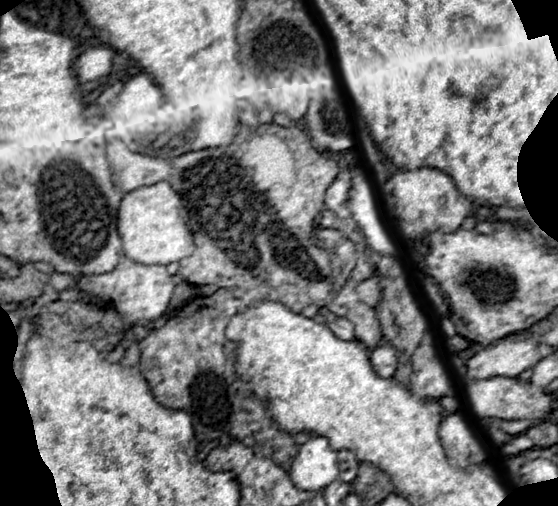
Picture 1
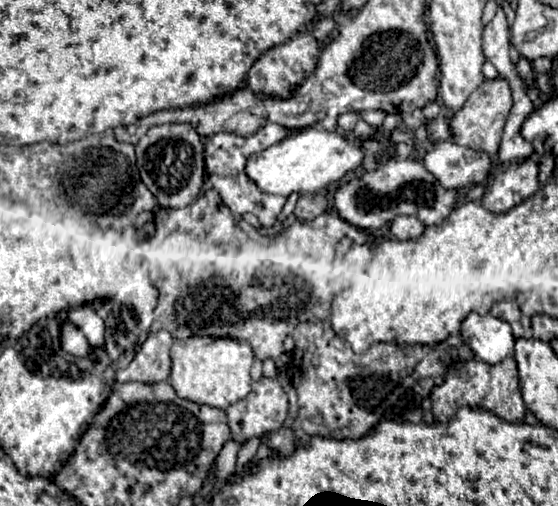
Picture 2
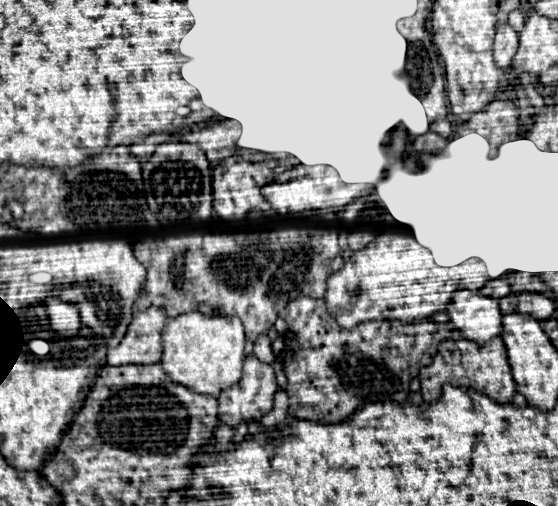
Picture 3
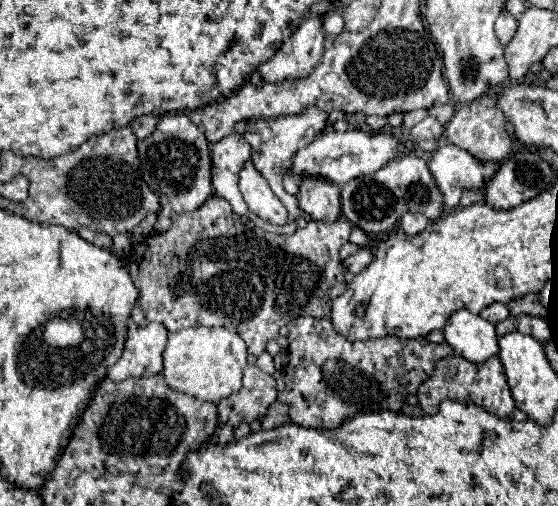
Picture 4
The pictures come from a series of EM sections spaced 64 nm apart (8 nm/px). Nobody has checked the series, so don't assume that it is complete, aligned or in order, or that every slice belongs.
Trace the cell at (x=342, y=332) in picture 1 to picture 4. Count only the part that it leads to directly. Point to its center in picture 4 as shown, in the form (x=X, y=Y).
(x=360, y=261)

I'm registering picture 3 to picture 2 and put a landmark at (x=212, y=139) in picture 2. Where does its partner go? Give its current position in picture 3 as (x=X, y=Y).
(x=221, y=164)

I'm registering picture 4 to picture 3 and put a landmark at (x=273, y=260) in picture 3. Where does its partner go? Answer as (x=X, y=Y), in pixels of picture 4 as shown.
(x=273, y=283)

